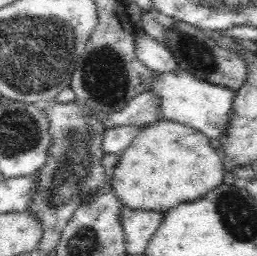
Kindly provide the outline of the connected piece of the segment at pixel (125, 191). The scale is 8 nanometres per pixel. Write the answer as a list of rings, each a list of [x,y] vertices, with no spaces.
[[[164,119],[142,128],[119,156],[113,169],[112,191],[118,196],[123,206],[142,211],[166,213],[182,203],[196,201],[209,191],[216,189],[217,185],[222,184],[224,173],[226,173],[222,166],[222,158],[210,146],[209,137],[197,129]]]

